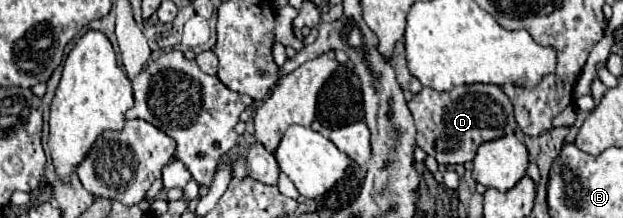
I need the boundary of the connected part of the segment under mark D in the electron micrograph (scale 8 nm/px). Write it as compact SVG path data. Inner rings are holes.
M460 85L444 93L424 87L412 97L408 109L416 123L416 147L440 165L466 165L474 161L482 143L518 133L512 101L496 85Z

